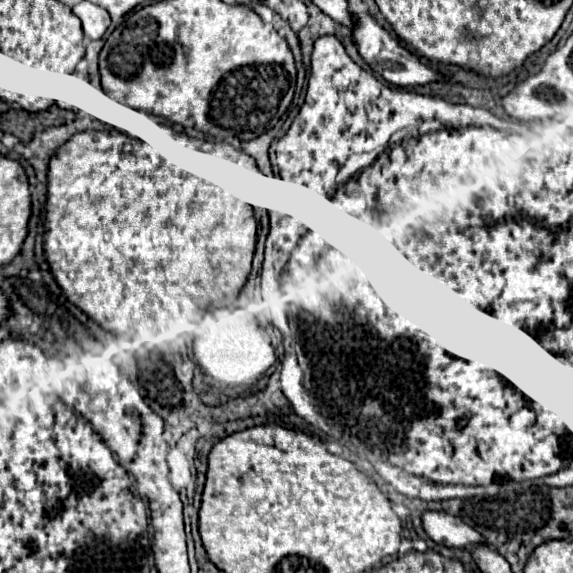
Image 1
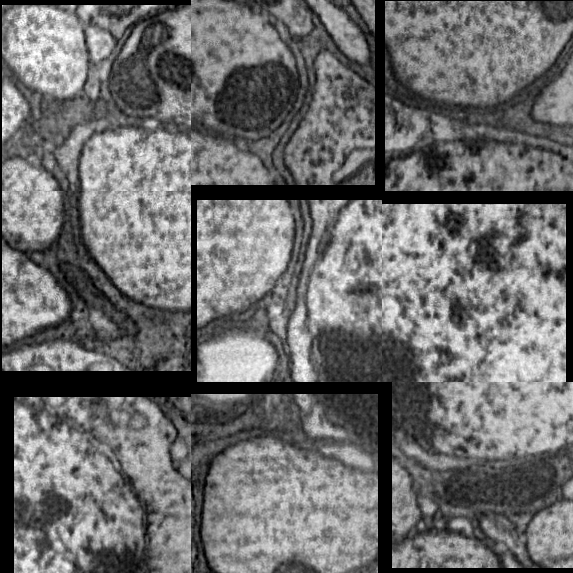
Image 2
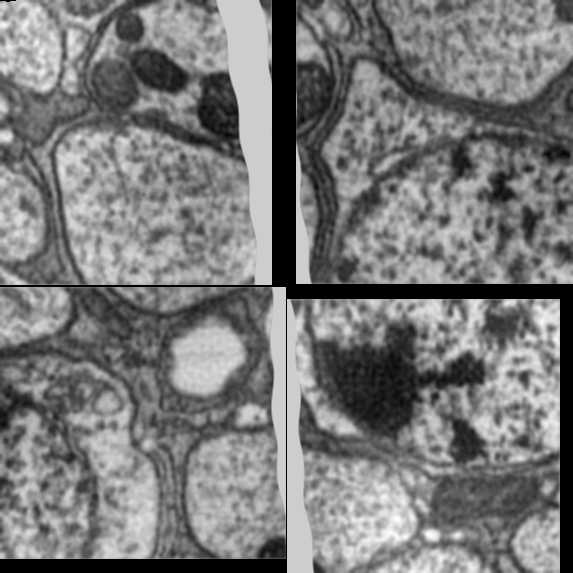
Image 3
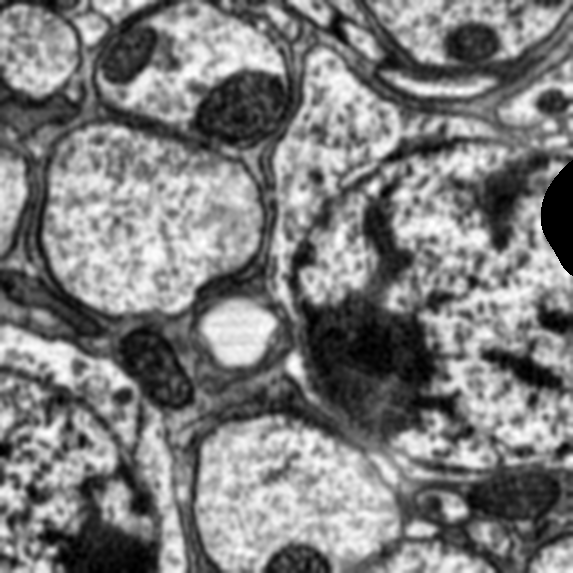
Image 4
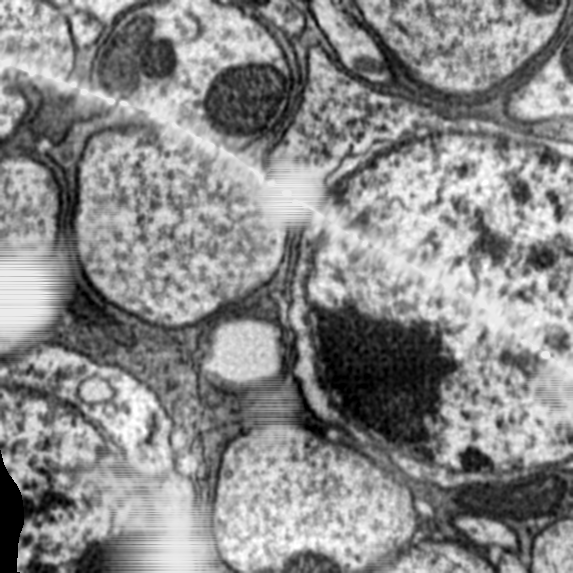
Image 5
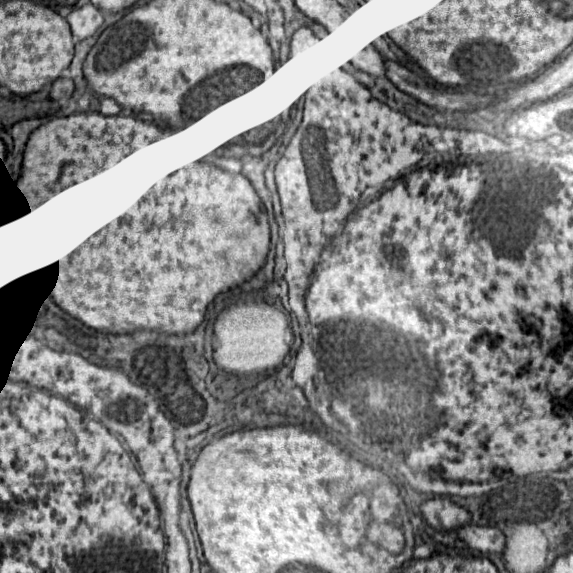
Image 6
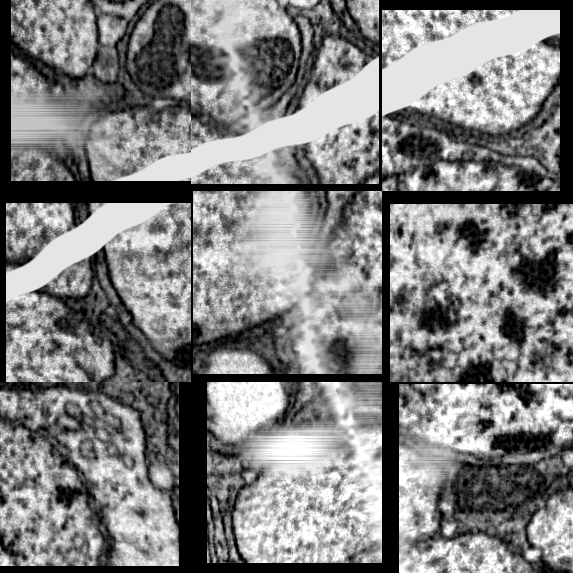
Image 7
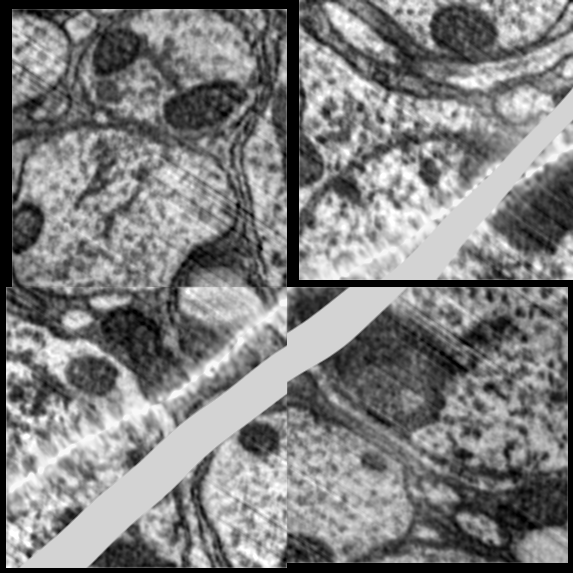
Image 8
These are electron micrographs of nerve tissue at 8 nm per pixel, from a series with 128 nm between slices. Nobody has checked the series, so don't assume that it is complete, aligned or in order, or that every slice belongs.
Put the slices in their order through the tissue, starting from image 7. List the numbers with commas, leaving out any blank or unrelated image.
7, 3, 2, 5, 1, 4, 6, 8

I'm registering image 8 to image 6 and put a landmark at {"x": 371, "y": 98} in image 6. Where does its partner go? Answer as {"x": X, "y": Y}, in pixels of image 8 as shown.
{"x": 347, "y": 63}

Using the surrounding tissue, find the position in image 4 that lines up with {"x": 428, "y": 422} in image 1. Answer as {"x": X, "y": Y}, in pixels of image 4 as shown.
{"x": 433, "y": 405}

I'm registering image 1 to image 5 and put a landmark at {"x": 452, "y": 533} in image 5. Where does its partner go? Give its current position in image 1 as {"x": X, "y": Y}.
{"x": 438, "y": 543}

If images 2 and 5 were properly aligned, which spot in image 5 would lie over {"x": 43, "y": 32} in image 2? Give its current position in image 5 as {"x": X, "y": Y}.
{"x": 31, "y": 22}

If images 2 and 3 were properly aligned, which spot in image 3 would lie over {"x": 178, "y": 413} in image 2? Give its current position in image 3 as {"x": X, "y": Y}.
{"x": 145, "y": 386}

